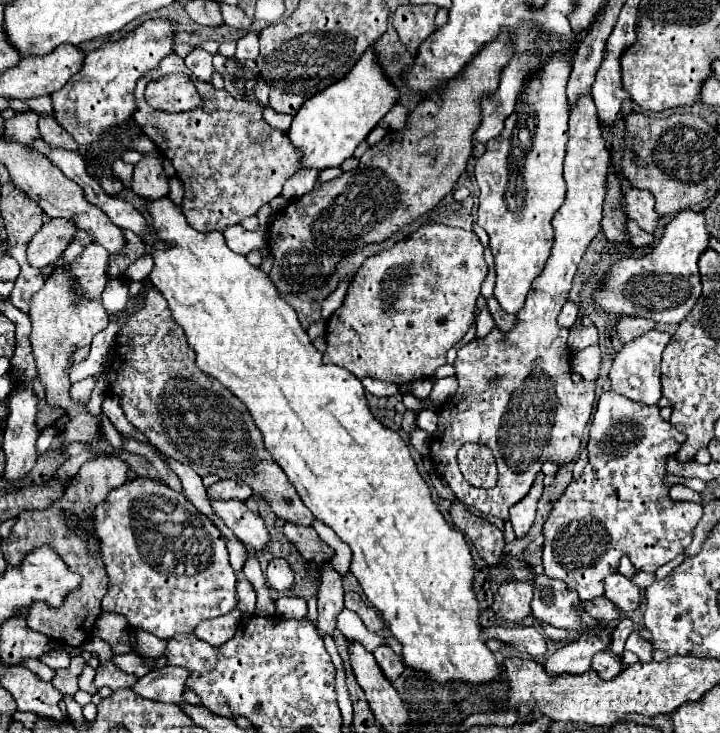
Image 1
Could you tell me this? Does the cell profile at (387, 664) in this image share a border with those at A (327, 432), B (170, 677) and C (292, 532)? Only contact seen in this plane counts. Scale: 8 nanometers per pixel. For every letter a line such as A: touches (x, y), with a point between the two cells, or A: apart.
A: touches (403, 662)
B: apart
C: apart

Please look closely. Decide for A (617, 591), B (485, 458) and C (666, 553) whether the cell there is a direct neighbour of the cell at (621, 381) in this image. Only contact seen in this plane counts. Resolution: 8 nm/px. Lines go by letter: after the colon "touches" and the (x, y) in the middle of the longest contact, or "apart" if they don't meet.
A: apart
B: apart
C: touches (631, 399)

